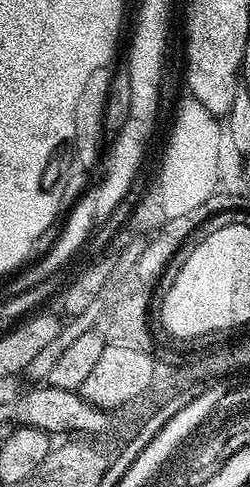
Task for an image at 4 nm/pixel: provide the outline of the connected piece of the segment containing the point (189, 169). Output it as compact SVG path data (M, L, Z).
M184 97L176 111L168 144L164 147L164 160L160 163L160 211L164 219L182 217L185 213L198 209L198 205L202 205L202 201L206 201L211 195L217 194L216 182L220 179L220 135L222 139L221 120L197 99Z

